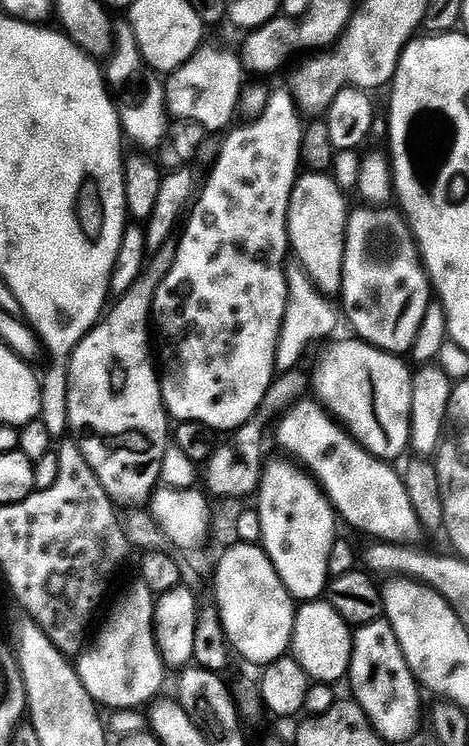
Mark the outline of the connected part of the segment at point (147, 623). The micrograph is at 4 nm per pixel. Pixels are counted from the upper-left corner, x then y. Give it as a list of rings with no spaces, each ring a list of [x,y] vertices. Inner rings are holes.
[[[149,583],[134,585],[117,604],[96,642],[93,641],[94,648],[81,655],[79,677],[99,705],[130,710],[149,705],[161,695],[168,667],[156,640],[156,603],[153,587]]]

